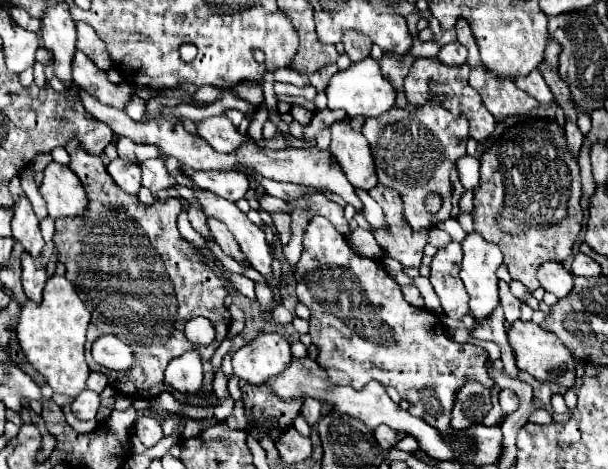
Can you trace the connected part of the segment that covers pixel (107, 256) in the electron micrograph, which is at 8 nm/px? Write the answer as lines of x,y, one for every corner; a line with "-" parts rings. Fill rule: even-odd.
71,139
65,145
65,149
71,157
71,171
79,177
79,181
85,187
89,205
83,217
65,217
55,221
53,243
57,249
57,259
67,267
65,277
75,285
77,291
81,291
81,297
85,299
91,311
87,343
93,345
99,335
117,335
127,345
131,345
131,349
137,351
139,359
145,359
149,363
157,361
157,365
149,367
149,371
163,371
167,367
163,357
167,345
167,329
173,331
173,337
177,337
177,333
183,333
185,323
193,317
207,317
217,331
215,341
221,343
231,323
231,315
223,305
223,299
227,295
225,279
219,277
207,265
203,265
199,251
179,235
179,201
167,199
147,207
135,195
121,191
119,185
107,173
105,165
101,163
101,157
87,153
77,139

